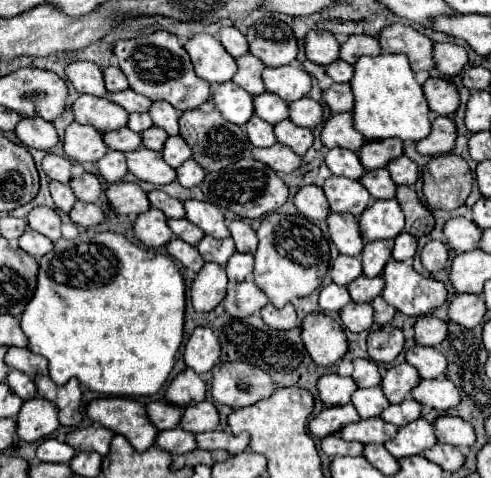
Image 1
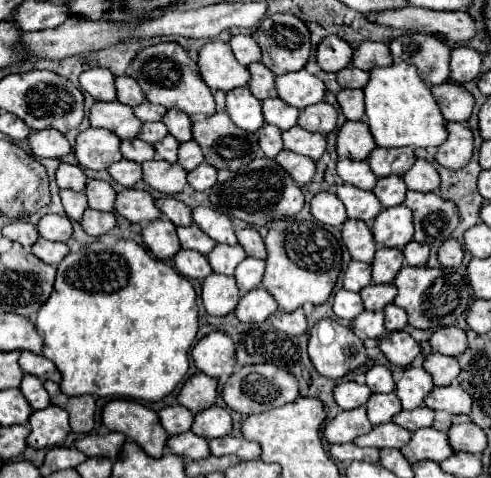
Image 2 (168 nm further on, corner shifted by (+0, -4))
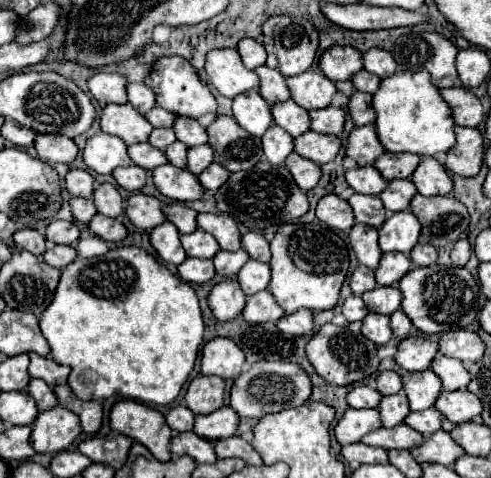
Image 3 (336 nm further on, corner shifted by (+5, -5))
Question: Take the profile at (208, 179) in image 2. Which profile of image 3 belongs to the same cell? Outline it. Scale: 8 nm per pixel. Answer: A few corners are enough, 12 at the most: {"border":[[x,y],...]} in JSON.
{"border":[[210,163],[198,175],[204,189],[216,191],[230,171]]}

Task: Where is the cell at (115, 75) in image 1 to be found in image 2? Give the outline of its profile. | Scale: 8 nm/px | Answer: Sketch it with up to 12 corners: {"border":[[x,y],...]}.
{"border":[[129,76],[115,78],[117,100],[135,108],[143,90]]}

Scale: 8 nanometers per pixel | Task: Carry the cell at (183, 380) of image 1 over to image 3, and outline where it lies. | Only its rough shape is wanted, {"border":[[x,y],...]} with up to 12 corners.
{"border":[[194,377],[184,403],[194,415],[224,405],[224,381]]}

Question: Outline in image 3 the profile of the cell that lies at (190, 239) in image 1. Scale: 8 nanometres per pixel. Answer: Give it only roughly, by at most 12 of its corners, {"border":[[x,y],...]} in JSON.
{"border":[[202,229],[182,235],[188,257],[212,259],[218,241]]}

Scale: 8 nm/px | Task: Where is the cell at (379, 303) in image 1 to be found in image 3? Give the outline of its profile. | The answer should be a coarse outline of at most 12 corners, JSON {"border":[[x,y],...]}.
{"border":[[398,309],[390,315],[396,339],[410,333],[410,319]]}

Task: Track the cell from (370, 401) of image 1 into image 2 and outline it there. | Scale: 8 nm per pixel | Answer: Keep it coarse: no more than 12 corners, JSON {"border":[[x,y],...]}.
{"border":[[373,394],[367,414],[373,424],[391,422],[399,410],[399,398]]}

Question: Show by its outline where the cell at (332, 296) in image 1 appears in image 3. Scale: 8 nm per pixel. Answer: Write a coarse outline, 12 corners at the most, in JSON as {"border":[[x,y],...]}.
{"border":[[350,295],[342,305],[348,321],[362,321],[368,309],[358,295]]}

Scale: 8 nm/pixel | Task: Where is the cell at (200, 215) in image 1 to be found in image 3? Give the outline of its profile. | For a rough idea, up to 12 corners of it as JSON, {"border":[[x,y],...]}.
{"border":[[198,213],[198,227],[212,233],[222,251],[240,249],[230,215]]}

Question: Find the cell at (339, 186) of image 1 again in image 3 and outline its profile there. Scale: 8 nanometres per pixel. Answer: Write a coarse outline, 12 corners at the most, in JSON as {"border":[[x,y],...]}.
{"border":[[354,193],[348,199],[354,219],[380,227],[386,209],[376,195]]}

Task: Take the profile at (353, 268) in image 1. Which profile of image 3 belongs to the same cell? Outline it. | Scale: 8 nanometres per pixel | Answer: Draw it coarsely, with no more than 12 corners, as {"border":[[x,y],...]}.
{"border":[[358,265],[350,277],[354,295],[376,287],[374,273]]}

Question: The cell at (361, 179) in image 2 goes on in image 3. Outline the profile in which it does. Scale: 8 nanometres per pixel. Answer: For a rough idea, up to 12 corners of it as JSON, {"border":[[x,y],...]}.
{"border":[[372,165],[348,169],[356,193],[378,195],[388,181]]}

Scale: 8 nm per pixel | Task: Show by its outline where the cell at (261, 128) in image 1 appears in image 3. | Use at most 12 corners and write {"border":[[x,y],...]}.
{"border":[[278,125],[262,135],[264,157],[282,165],[294,149],[292,135]]}

